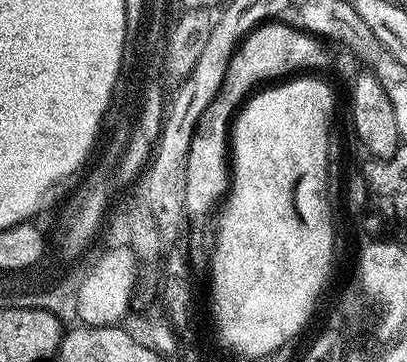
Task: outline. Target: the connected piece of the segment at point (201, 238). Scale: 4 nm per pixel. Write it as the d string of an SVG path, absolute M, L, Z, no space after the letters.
M260 22L239 40L225 69L219 92L201 113L193 133L193 145L189 145L189 165L185 165L185 209L186 218L190 220L188 264L194 276L204 276L210 270L211 256L214 255L216 232L213 216L229 191L232 177L229 170L229 140L233 135L233 120L237 112L252 92L268 81L279 81L294 76L296 72L315 73L318 67L332 66L332 48L320 36L312 35L298 25L290 27L287 23L273 22Z

